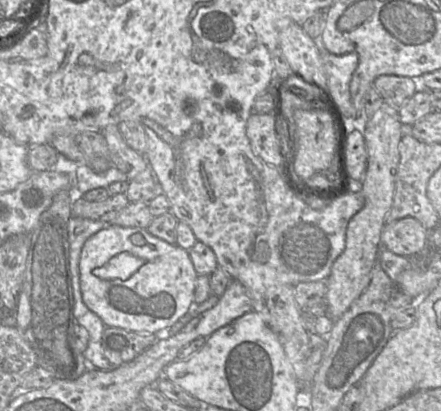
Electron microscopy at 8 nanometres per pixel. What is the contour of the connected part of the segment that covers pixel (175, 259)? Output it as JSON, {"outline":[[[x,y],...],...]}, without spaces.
{"outline":[[[106,225],[85,241],[79,270],[82,299],[107,327],[135,333],[164,334],[180,319],[186,319],[194,306],[198,274],[188,250],[153,236],[144,228]]]}

